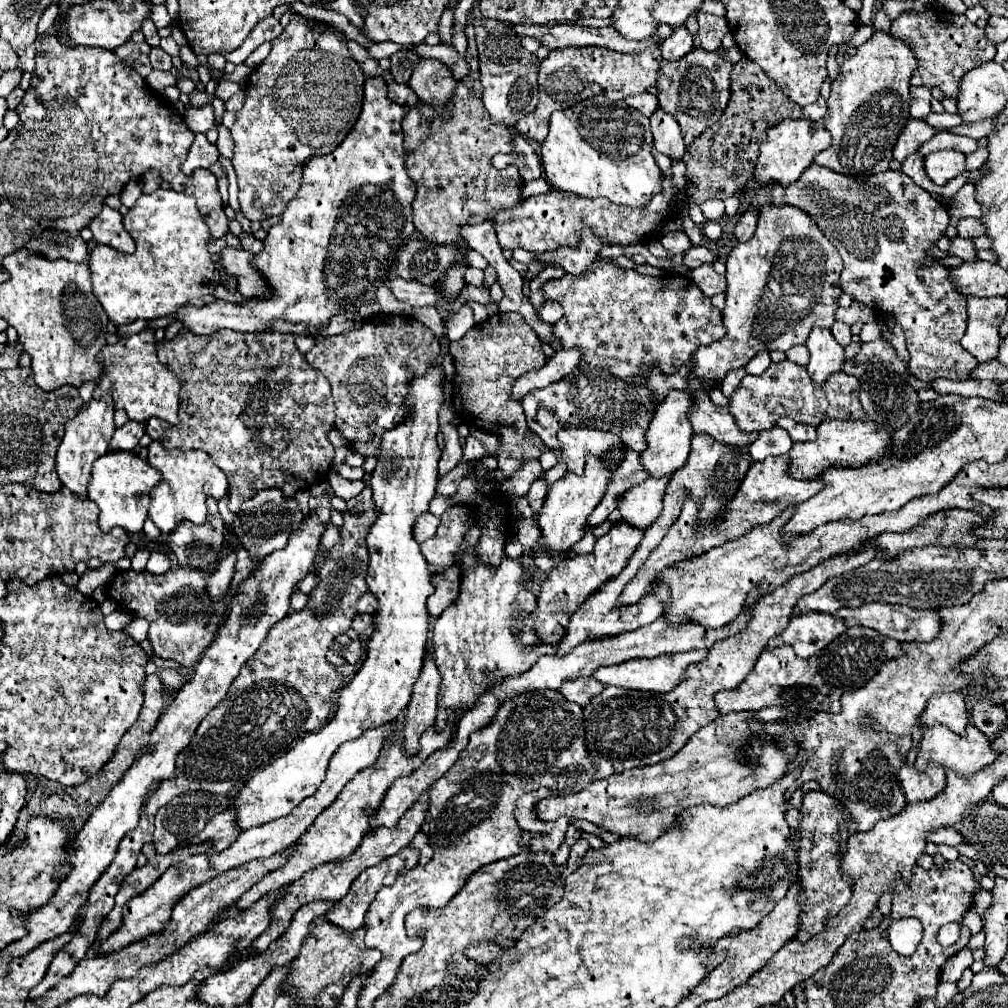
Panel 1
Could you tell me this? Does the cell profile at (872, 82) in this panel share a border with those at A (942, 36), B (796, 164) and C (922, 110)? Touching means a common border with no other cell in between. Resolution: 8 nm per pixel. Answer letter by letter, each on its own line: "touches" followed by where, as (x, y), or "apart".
A: touches (912, 52)
B: touches (830, 141)
C: touches (910, 102)

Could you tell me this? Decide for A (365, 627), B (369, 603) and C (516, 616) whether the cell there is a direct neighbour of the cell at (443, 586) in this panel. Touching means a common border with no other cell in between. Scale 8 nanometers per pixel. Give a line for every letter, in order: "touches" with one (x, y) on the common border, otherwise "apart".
A: apart
B: apart
C: touches (455, 596)

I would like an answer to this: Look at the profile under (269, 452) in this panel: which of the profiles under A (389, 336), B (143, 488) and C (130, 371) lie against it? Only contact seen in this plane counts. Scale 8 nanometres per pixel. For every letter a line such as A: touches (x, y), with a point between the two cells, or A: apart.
A: touches (329, 385)
B: apart
C: touches (180, 391)

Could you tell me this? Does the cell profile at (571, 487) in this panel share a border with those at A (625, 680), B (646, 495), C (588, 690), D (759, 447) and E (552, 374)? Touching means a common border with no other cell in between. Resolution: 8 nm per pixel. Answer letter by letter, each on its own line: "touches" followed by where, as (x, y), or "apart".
A: apart
B: apart
C: apart
D: apart
E: apart

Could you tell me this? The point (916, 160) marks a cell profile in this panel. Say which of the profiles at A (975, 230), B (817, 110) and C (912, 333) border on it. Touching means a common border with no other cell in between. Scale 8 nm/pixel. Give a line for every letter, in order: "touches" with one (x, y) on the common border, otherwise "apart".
A: apart
B: apart
C: touches (916, 183)

